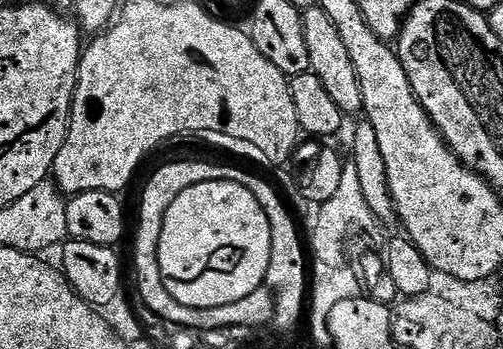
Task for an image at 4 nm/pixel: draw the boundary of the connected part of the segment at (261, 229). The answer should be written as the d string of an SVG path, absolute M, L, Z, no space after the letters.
M235 181L191 185L191 189L175 197L171 209L167 209L167 217L163 217L163 233L159 233L159 273L163 273L167 293L171 293L179 305L215 309L219 305L243 301L243 297L262 290L270 261L271 226L267 215L255 195Z

